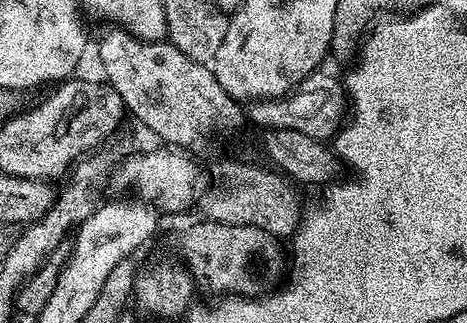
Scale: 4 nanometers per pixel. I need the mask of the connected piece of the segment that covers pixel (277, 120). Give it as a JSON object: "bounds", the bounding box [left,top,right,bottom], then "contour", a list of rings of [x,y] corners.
{"bounds":[245,73,349,141],"contour":[[[316,73],[305,77],[294,91],[289,91],[278,99],[257,99],[246,108],[245,115],[259,126],[259,129],[297,129],[297,133],[305,133],[305,137],[313,137],[327,141],[345,122],[345,112],[349,104],[345,87],[331,75]]]}

